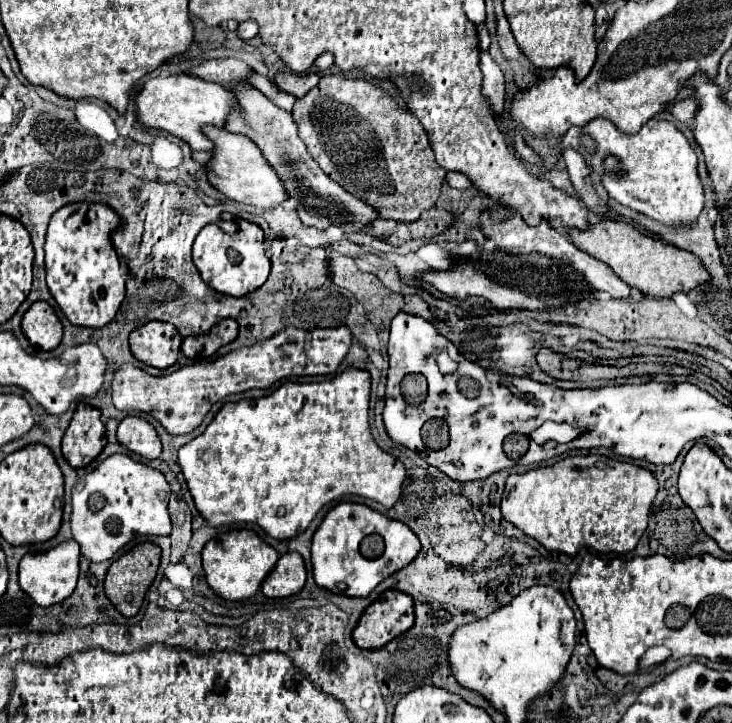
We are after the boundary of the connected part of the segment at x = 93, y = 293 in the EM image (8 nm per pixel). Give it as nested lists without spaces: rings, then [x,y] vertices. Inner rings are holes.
[[[87,202],[63,206],[49,222],[45,238],[47,286],[73,326],[107,326],[125,298],[127,264],[117,256],[111,242],[111,232],[117,226],[119,216],[109,206]]]

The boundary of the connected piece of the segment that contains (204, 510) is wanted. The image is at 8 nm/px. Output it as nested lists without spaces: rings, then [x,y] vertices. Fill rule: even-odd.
[[[347,368],[331,380],[309,384],[285,382],[273,394],[263,398],[223,404],[205,432],[189,440],[179,450],[177,458],[195,508],[205,522],[213,528],[219,528],[221,524],[231,526],[251,522],[259,524],[275,540],[289,540],[301,534],[325,504],[345,494],[371,498],[385,508],[391,508],[399,500],[405,466],[391,454],[383,452],[371,436],[369,390],[369,372]],[[281,506],[285,508],[285,516],[277,516]]]

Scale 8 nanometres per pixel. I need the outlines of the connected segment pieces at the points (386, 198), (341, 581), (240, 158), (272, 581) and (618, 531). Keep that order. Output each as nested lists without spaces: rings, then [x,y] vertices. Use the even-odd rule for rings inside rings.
[[[323,76],[305,98],[297,100],[291,114],[299,126],[299,134],[305,140],[309,154],[313,154],[313,160],[321,166],[321,170],[337,184],[345,186],[349,194],[357,194],[357,198],[369,202],[369,206],[373,206],[381,218],[415,222],[423,210],[435,206],[447,172],[435,162],[427,134],[417,118],[411,116],[409,110],[399,108],[395,100],[381,88],[375,88],[365,78]]]
[[[341,502],[327,512],[313,536],[311,562],[315,582],[335,594],[365,598],[377,584],[405,568],[419,550],[417,536],[403,522],[391,520],[363,504]]]
[[[205,126],[203,130],[205,136],[215,144],[213,160],[207,164],[207,170],[209,170],[209,182],[217,190],[221,190],[225,196],[237,202],[251,204],[263,210],[275,208],[289,198],[285,182],[279,178],[279,174],[273,168],[269,168],[265,156],[261,154],[261,150],[257,150],[257,146],[253,146],[253,142],[249,142],[249,138],[241,134],[231,134],[227,130],[219,130],[215,126]]]
[[[289,552],[279,558],[273,572],[265,578],[261,592],[269,598],[285,598],[301,592],[305,586],[305,562],[299,554]]]
[[[599,454],[567,456],[565,460],[559,460],[553,466],[509,476],[501,500],[501,512],[507,522],[515,524],[521,532],[535,538],[547,550],[565,552],[569,556],[575,556],[581,548],[627,554],[635,550],[641,534],[647,530],[647,518],[657,490],[657,478],[653,476],[653,472],[641,466],[617,462]]]

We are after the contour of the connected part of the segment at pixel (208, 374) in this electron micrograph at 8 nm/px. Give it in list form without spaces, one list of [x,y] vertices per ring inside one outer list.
[[[347,326],[315,328],[311,332],[287,328],[265,342],[233,350],[215,362],[181,366],[169,376],[151,376],[145,370],[127,364],[115,370],[111,382],[113,404],[119,410],[137,410],[151,414],[173,436],[189,434],[201,424],[201,418],[211,410],[211,406],[229,394],[239,394],[251,388],[269,388],[273,382],[289,376],[335,374],[351,344],[353,334]]]

